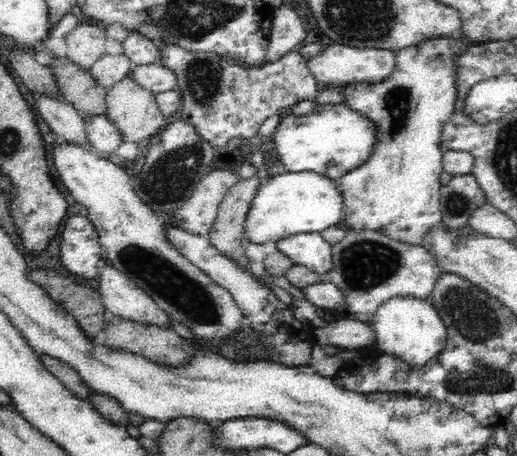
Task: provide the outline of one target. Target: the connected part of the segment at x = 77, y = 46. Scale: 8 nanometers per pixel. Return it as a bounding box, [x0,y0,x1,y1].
[66,20,106,69]

